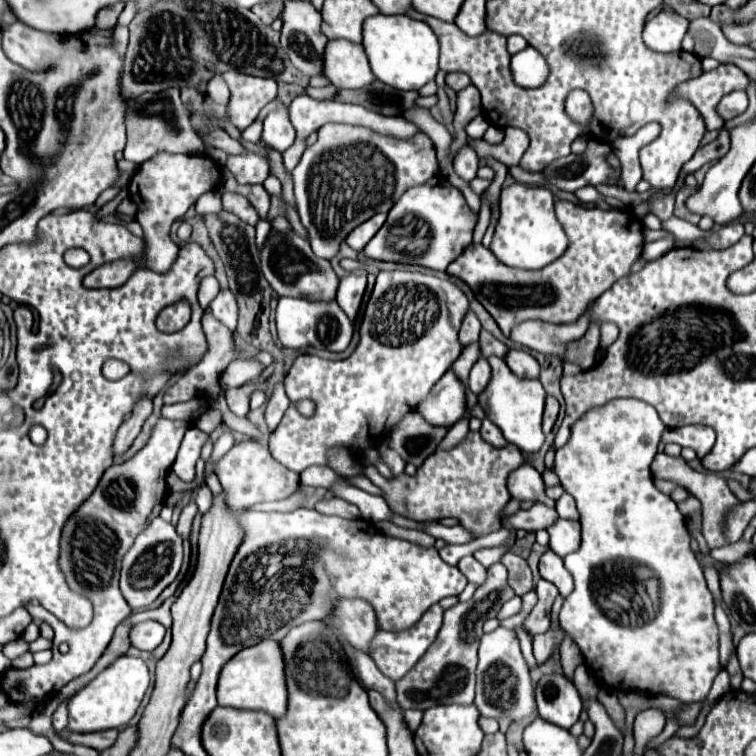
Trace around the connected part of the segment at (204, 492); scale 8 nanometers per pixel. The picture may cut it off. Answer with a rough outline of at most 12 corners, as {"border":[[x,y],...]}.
{"border":[[205,484],[197,488],[195,502],[201,514],[209,512],[213,496]]}

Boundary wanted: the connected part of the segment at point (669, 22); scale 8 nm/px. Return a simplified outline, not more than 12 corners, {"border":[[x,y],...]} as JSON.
{"border":[[665,6],[643,30],[649,50],[681,50],[689,22]]}

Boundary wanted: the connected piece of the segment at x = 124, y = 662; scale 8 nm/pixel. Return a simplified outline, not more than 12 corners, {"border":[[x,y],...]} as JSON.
{"border":[[121,656],[71,698],[67,728],[123,728],[149,670]]}

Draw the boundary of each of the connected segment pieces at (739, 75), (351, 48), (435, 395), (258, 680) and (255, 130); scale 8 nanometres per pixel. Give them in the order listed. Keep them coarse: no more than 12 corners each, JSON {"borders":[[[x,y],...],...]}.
{"borders":[[[721,64],[677,84],[673,96],[697,108],[707,131],[725,123],[717,102],[747,90],[749,76]],[[325,46],[325,78],[337,88],[375,80],[363,46]],[[447,370],[417,412],[451,428],[463,418],[465,386]],[[275,640],[235,654],[221,670],[219,706],[287,712]],[[255,120],[245,128],[243,138],[259,142],[263,124]]]}

